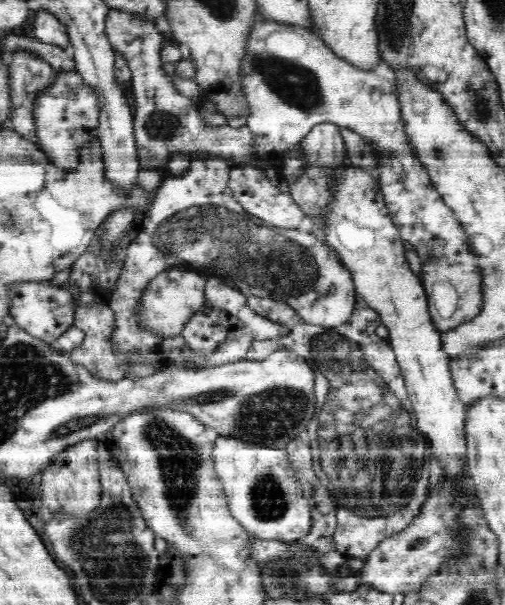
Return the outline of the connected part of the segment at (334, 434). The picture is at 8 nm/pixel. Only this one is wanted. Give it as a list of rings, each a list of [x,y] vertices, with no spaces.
[[[247,296],[247,299],[251,309],[284,329],[289,336],[254,340],[246,358],[261,361],[273,351],[285,348],[301,356],[315,374],[316,410],[306,427],[309,437],[305,437],[305,441],[309,441],[309,449],[313,449],[312,469],[321,481],[325,481],[325,489],[329,489],[329,497],[333,497],[337,509],[339,527],[334,533],[337,551],[347,558],[367,559],[381,545],[381,541],[404,532],[420,517],[425,505],[428,505],[430,490],[434,489],[436,481],[429,438],[415,427],[414,403],[409,399],[397,354],[390,341],[379,337],[375,331],[382,323],[380,315],[356,299],[355,310],[345,323],[325,328],[307,323],[286,302],[259,296]]]

